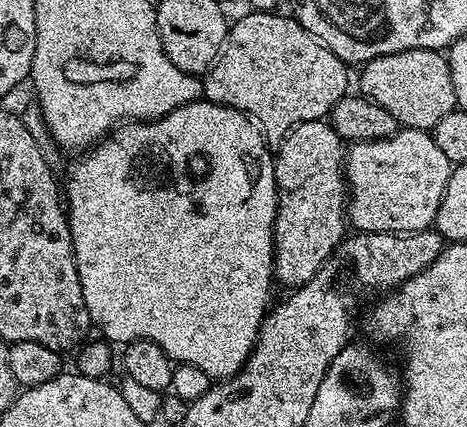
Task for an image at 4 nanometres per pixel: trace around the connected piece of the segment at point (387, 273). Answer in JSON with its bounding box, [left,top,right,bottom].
[340,229,444,288]

